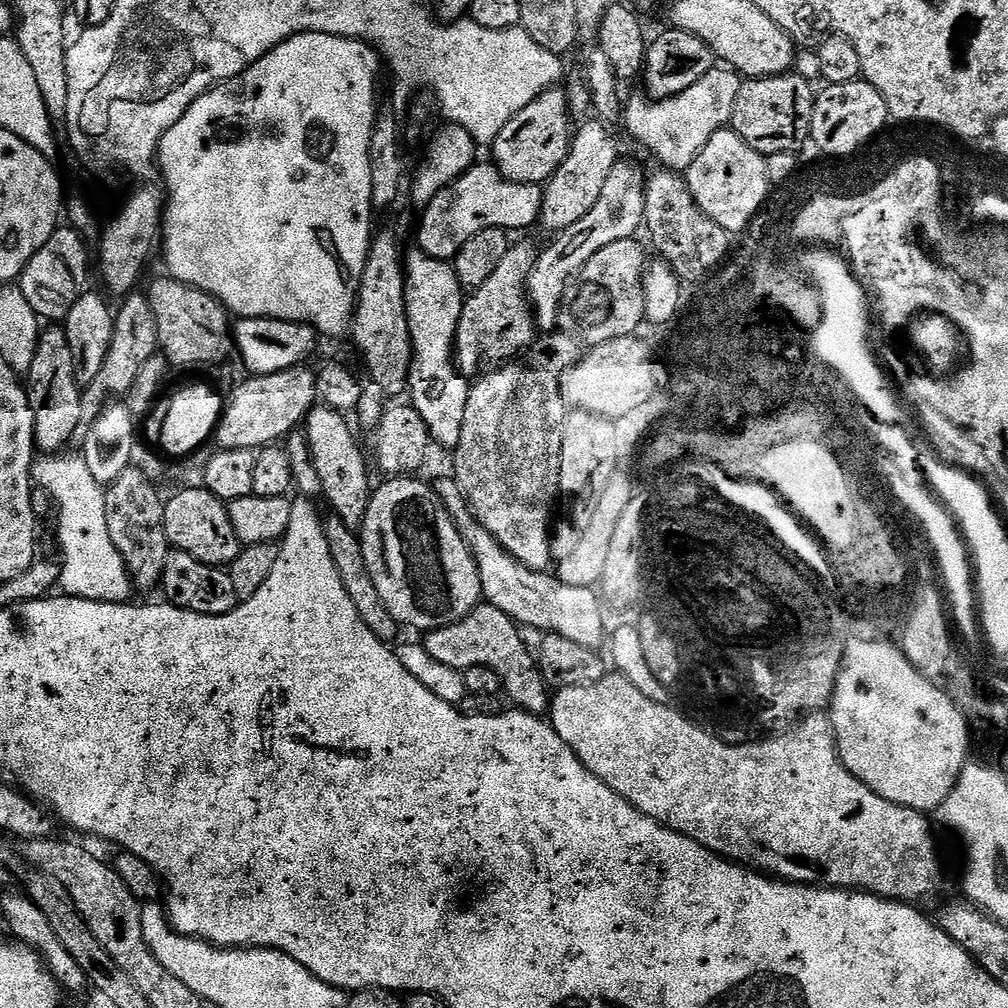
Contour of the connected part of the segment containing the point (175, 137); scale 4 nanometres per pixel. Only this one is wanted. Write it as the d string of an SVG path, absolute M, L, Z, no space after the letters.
M299 32L297 36L292 36L289 40L283 40L274 50L270 50L258 62L254 62L245 72L238 74L234 78L225 80L223 84L216 85L215 88L208 89L203 96L188 107L186 114L169 130L160 140L158 149L158 168L164 171L164 180L168 183L166 187L166 211L162 217L162 248L164 244L164 256L168 259L168 268L175 279L184 284L189 284L191 288L201 288L209 296L219 300L225 309L233 317L243 318L246 316L265 316L275 320L289 320L299 324L308 324L316 329L317 333L328 336L340 336L344 331L349 331L354 320L354 313L358 307L358 293L360 291L360 279L364 273L364 267L368 261L368 248L372 245L374 227L372 228L372 171L370 170L370 148L372 146L372 127L376 125L378 107L376 108L376 71L382 68L382 60L375 48L362 40L350 40L347 36L331 36L321 32Z

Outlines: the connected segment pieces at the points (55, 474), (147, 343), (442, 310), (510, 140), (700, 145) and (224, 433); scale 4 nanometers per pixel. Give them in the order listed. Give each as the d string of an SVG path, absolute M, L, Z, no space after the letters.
M40 458L32 465L32 478L39 487L46 488L48 495L60 507L60 548L64 551L64 560L62 559L62 567L60 570L59 587L62 589L65 596L77 596L80 600L97 600L103 604L123 604L133 599L134 585L132 578L129 575L126 562L122 558L122 554L118 554L118 550L114 546L114 542L110 542L110 530L106 530L106 502L104 501L104 494L106 491L105 485L94 482L94 474L90 474L90 469L86 467L86 462L83 458L76 458L76 460L56 460L60 458Z
M133 290L123 297L124 304L115 313L112 321L112 337L110 338L110 350L106 350L106 362L102 364L102 370L94 377L82 392L82 418L75 434L75 439L82 442L88 433L88 425L94 422L94 418L117 398L127 397L128 392L134 386L142 366L150 362L152 356L157 355L160 347L158 338L158 326L154 322L154 310L150 310L150 299L144 296L140 290Z
M413 250L409 256L407 253L404 301L412 339L412 369L408 372L406 392L412 395L411 406L422 416L431 439L448 450L455 450L460 444L460 427L470 387L454 363L456 331L465 299L466 293L449 261L436 260L419 250Z
M553 86L538 94L530 106L518 110L518 114L514 114L514 118L502 126L498 138L490 145L491 159L496 169L510 182L547 184L568 157L572 119L574 116L568 106L568 94L563 87Z
M713 66L706 74L706 78L698 78L690 90L682 90L682 94L671 96L669 100L649 102L643 95L627 97L623 105L622 124L628 127L628 132L648 152L653 152L661 160L665 169L675 173L687 173L688 167L698 158L698 154L714 138L714 134L721 131L731 121L734 110L734 98L738 98L738 90L742 83L741 77L727 66Z
M308 366L282 370L278 374L252 376L240 384L226 400L214 440L221 449L250 448L259 450L283 441L293 430L305 423L306 417L317 403L315 371Z

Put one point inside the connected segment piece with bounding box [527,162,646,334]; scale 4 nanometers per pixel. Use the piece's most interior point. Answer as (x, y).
(619, 213)

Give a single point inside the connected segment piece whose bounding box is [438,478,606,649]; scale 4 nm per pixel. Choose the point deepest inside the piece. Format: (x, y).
(528, 596)

